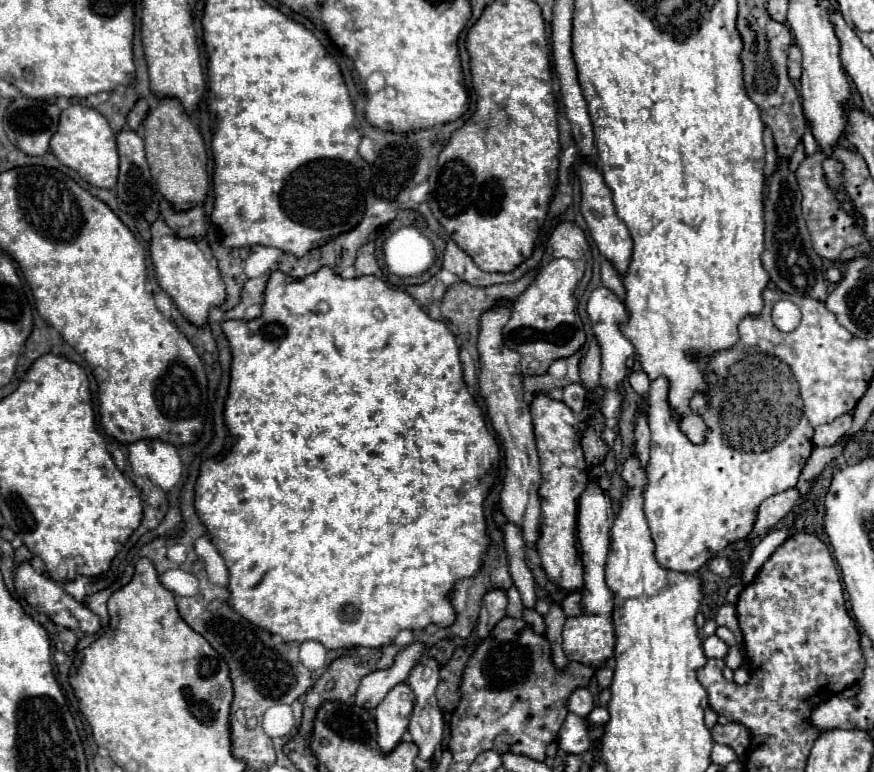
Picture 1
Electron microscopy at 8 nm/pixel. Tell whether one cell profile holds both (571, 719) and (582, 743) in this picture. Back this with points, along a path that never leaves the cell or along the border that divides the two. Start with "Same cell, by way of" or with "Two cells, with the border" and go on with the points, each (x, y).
Same cell, by way of (571, 735), (571, 746), (581, 745)

